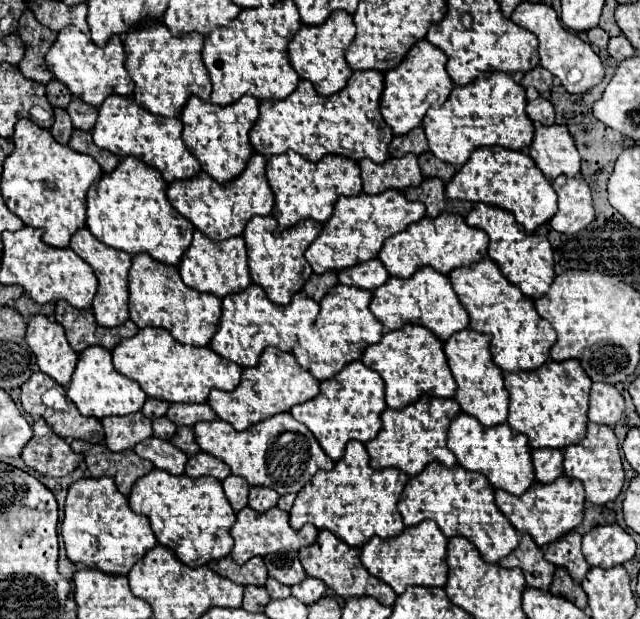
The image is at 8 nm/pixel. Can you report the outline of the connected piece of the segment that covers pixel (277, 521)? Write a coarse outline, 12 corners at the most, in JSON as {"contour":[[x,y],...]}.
{"contour":[[245,506],[229,532],[231,556],[245,564],[253,556],[299,550],[319,530],[289,526],[277,506],[255,512]]}

